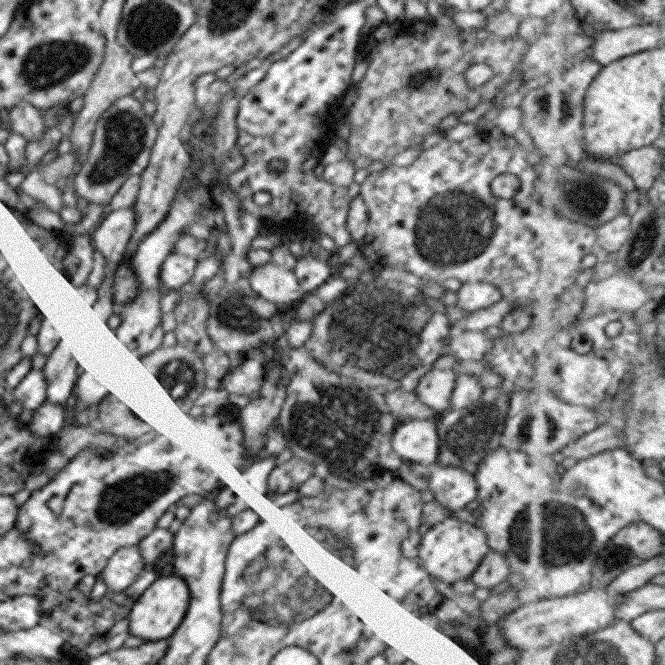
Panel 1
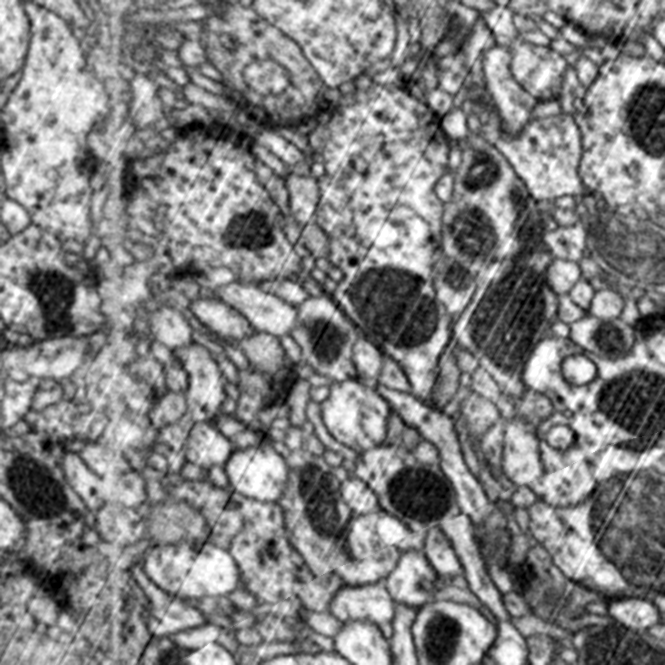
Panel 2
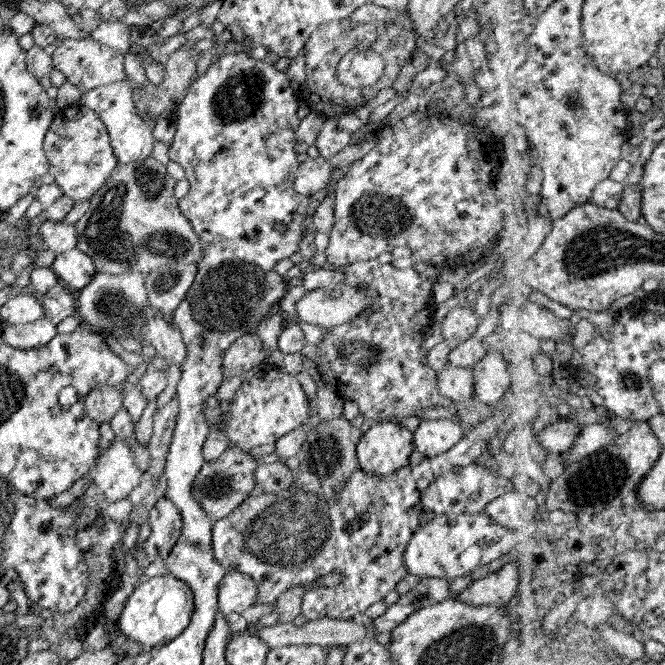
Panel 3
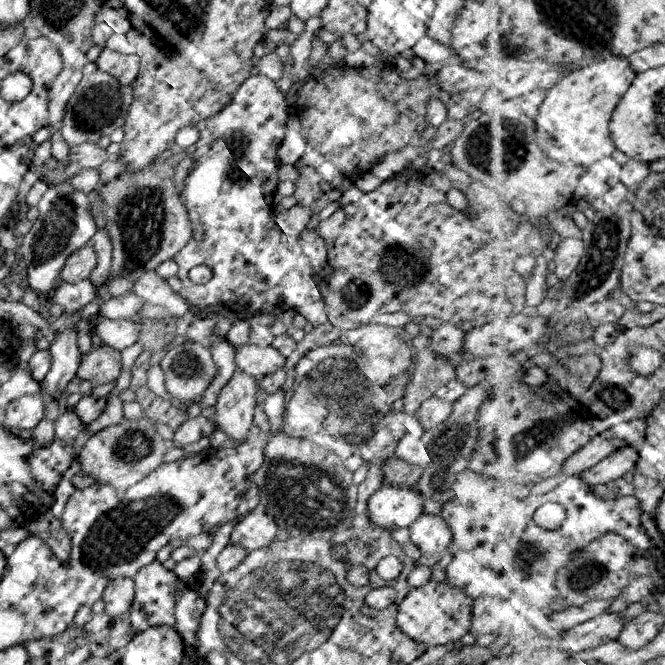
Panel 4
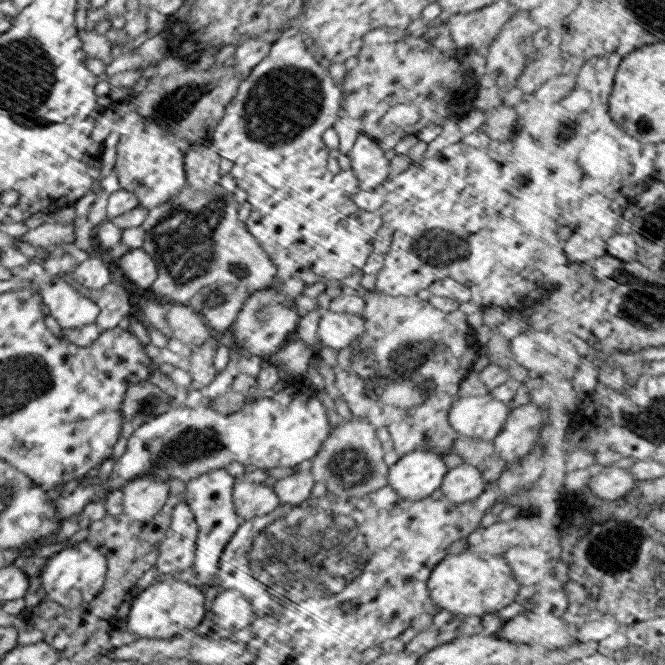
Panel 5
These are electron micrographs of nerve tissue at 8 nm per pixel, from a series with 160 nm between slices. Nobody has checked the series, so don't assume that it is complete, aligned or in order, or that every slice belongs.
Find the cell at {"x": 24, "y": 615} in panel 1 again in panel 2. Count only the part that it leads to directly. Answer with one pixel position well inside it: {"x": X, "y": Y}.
{"x": 640, "y": 615}

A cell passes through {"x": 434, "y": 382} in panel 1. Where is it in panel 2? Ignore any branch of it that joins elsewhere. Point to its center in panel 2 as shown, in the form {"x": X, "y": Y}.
{"x": 165, "y": 412}

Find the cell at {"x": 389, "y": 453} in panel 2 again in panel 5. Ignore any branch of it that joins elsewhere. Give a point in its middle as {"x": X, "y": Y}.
{"x": 251, "y": 500}

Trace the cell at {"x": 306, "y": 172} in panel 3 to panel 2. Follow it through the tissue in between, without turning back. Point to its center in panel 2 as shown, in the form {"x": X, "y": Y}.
{"x": 305, "y": 192}

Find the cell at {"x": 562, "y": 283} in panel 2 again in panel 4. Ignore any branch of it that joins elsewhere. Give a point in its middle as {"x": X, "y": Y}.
{"x": 116, "y": 334}

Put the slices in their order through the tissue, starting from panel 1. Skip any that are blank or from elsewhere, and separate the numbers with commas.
1, 4, 5, 3, 2

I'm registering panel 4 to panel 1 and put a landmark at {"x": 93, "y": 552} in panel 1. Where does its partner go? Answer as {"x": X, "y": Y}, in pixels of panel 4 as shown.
{"x": 88, "y": 593}

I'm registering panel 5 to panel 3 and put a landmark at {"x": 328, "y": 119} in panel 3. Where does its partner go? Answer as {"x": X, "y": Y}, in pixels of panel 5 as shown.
{"x": 366, "y": 138}

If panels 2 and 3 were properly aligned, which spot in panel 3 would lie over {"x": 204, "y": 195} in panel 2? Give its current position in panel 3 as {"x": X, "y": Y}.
{"x": 423, "y": 177}

